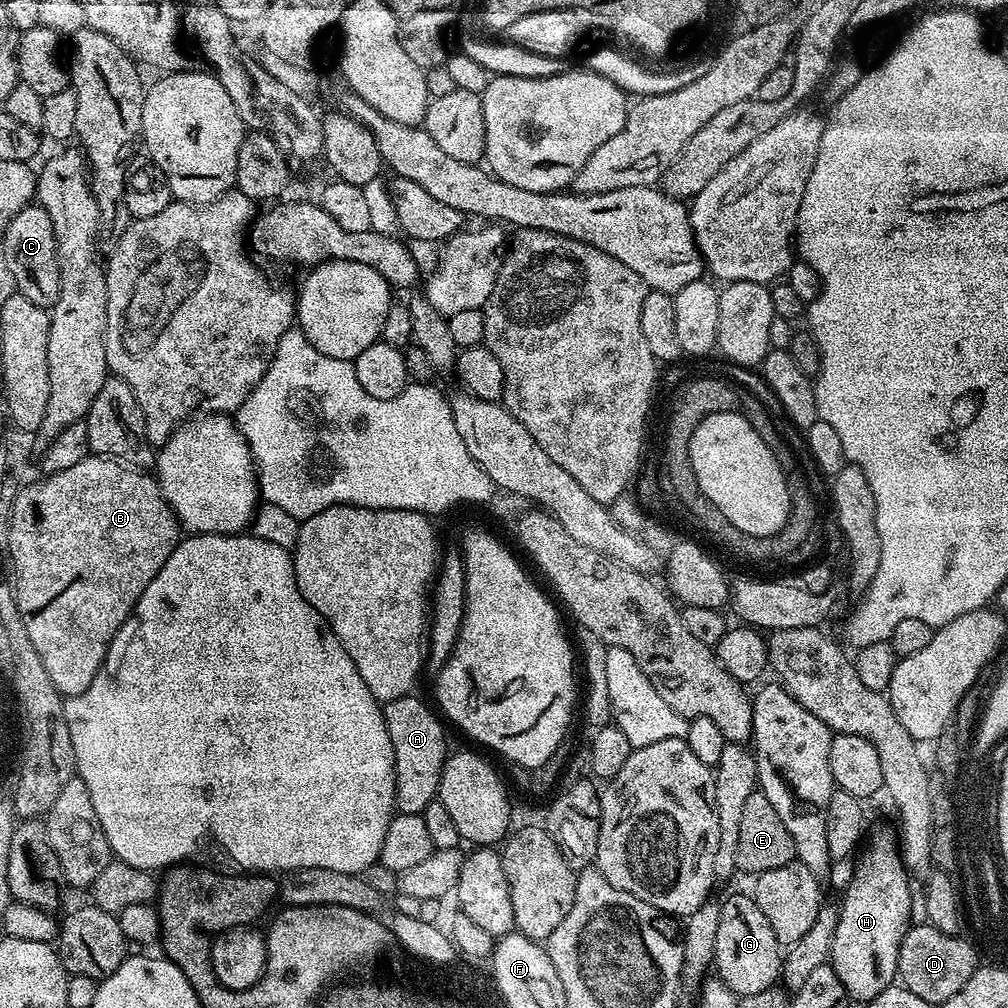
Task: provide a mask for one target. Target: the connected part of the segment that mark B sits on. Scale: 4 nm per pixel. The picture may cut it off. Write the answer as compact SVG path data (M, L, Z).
M89 454L82 462L70 466L70 470L53 472L45 475L44 480L36 480L17 491L14 498L14 510L10 518L10 554L12 565L16 568L16 597L18 598L18 610L22 614L22 622L26 622L26 634L30 634L30 642L38 654L38 658L46 666L46 674L50 674L50 682L59 690L61 696L76 697L82 694L90 686L90 682L96 680L96 676L102 671L104 659L112 646L112 639L120 633L120 627L128 621L132 611L136 609L138 598L154 582L158 570L166 566L166 558L176 548L182 539L182 527L176 518L171 506L164 501L164 495L160 489L160 483L155 475L141 474L137 469L121 464L119 460L110 460L106 456Z

